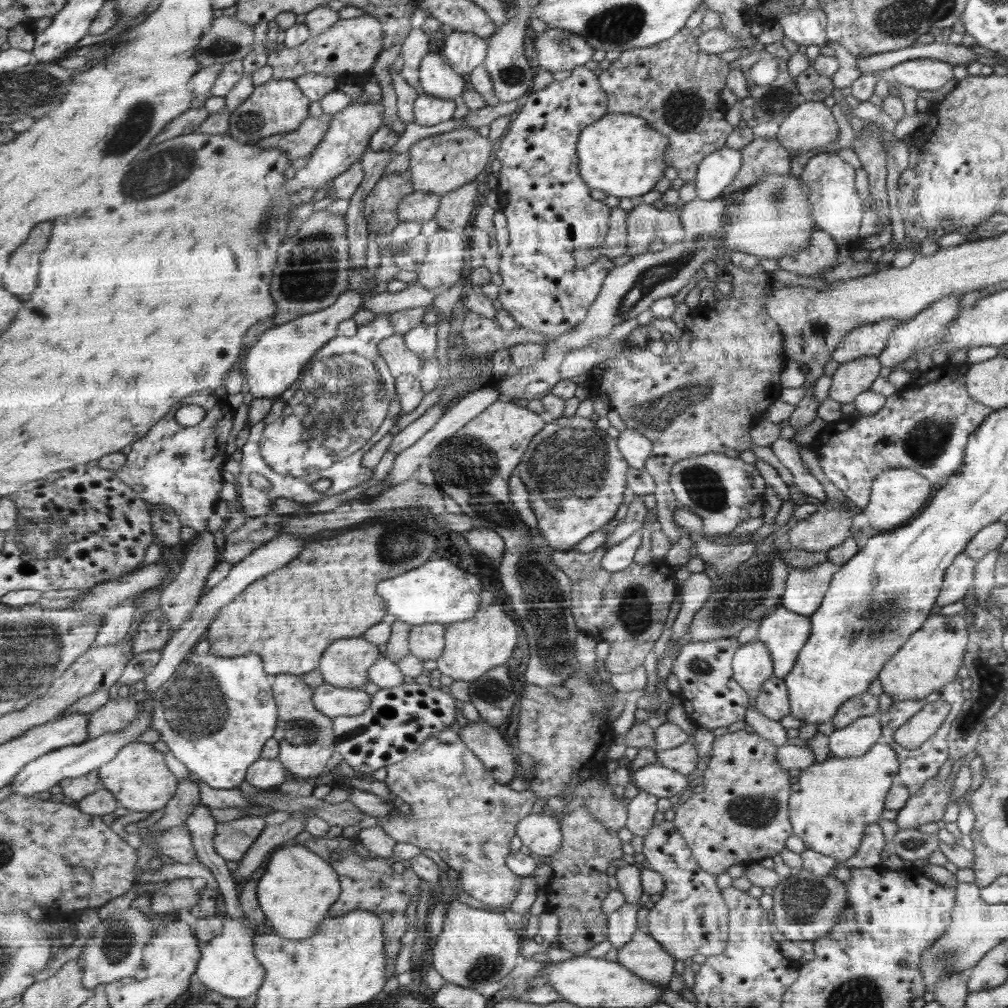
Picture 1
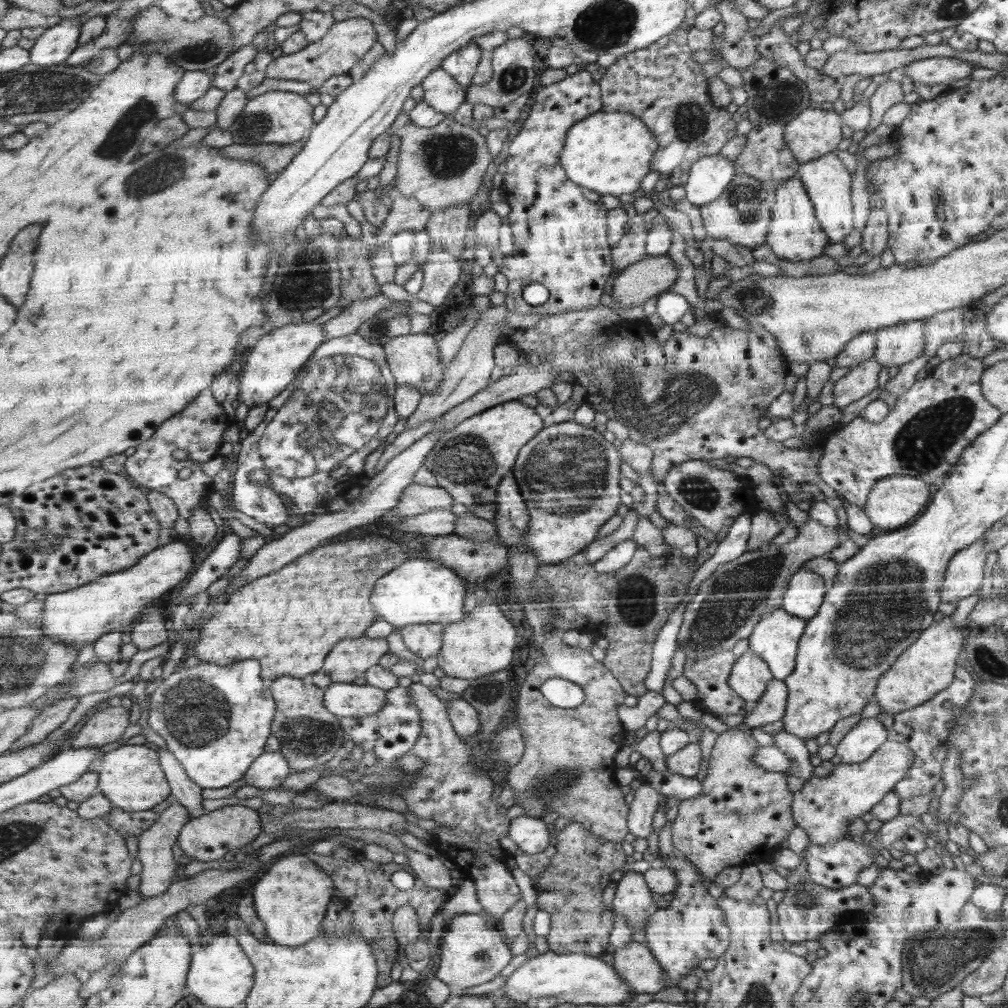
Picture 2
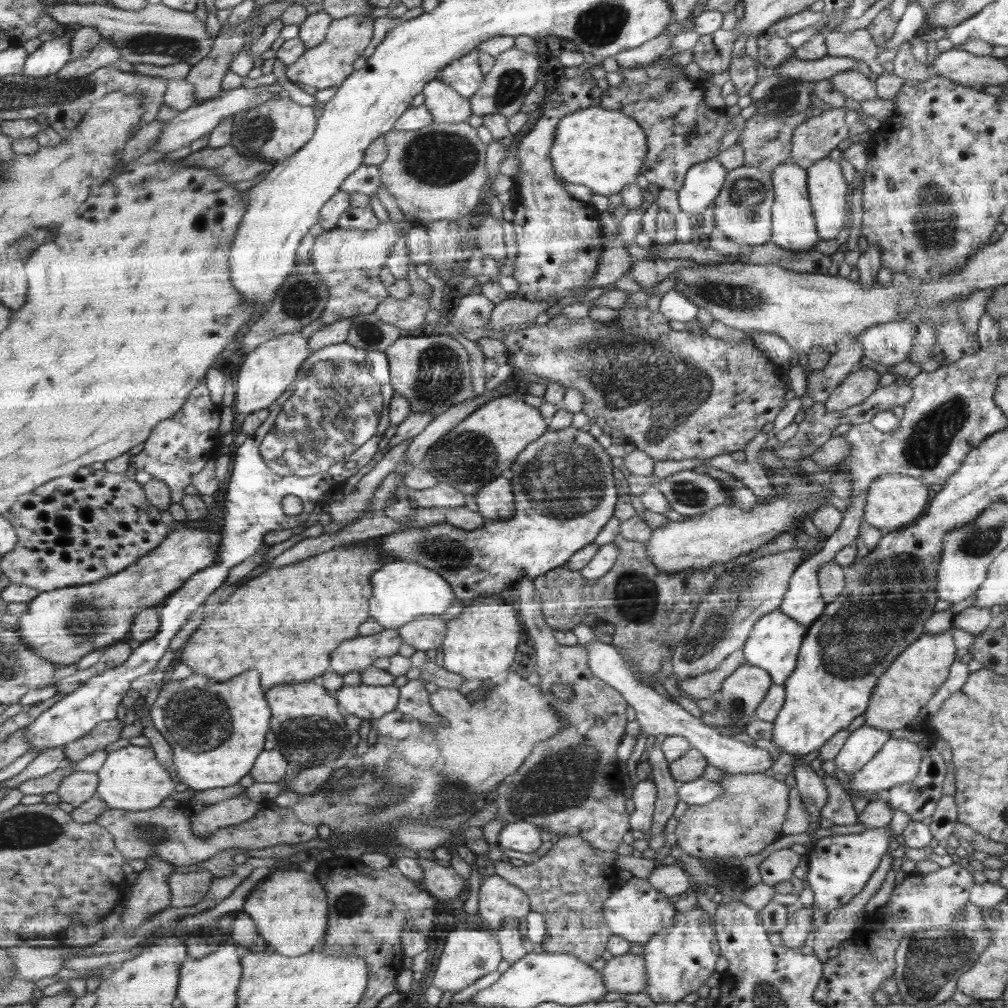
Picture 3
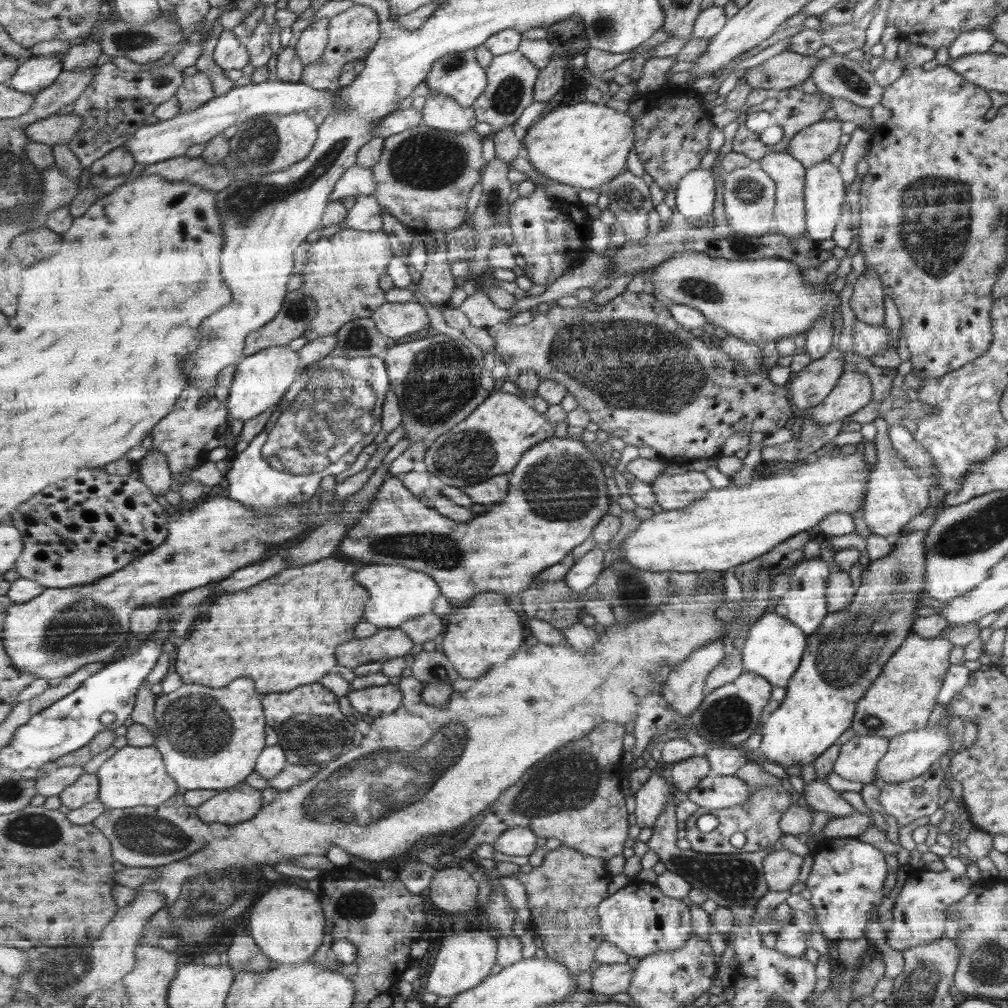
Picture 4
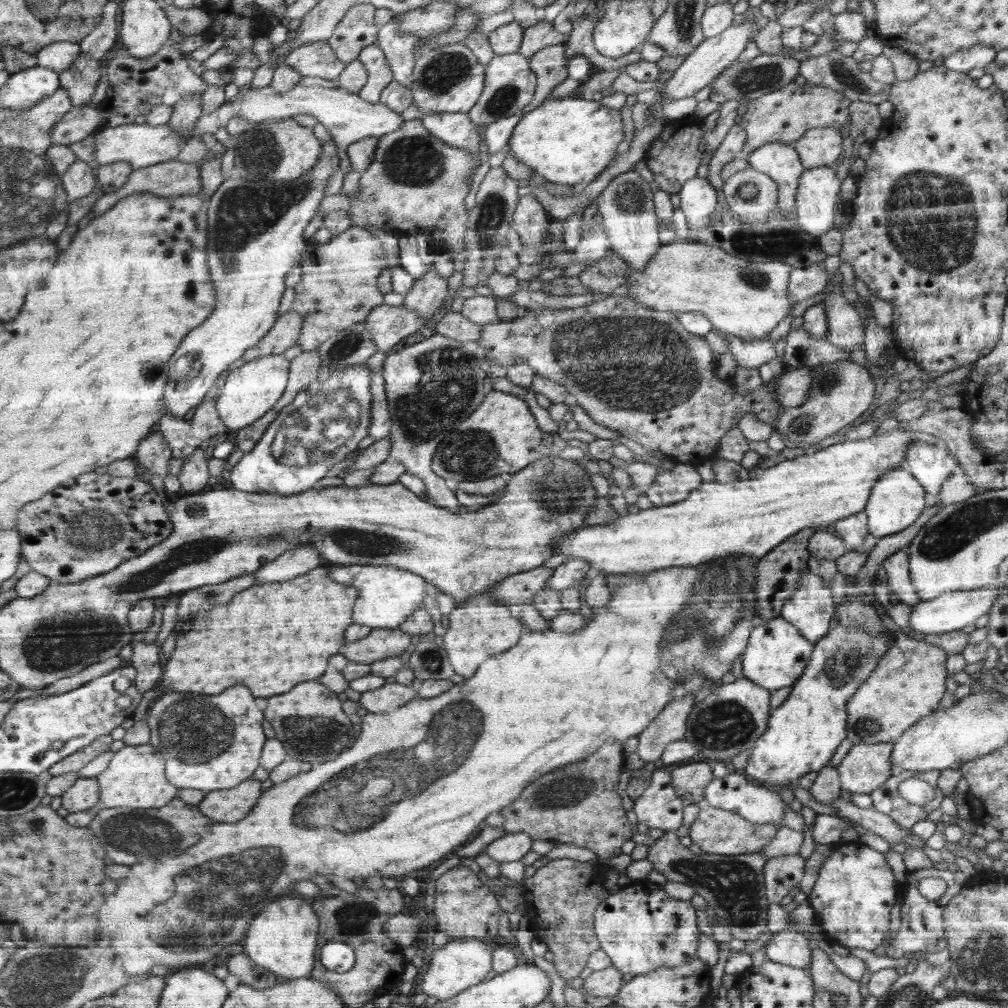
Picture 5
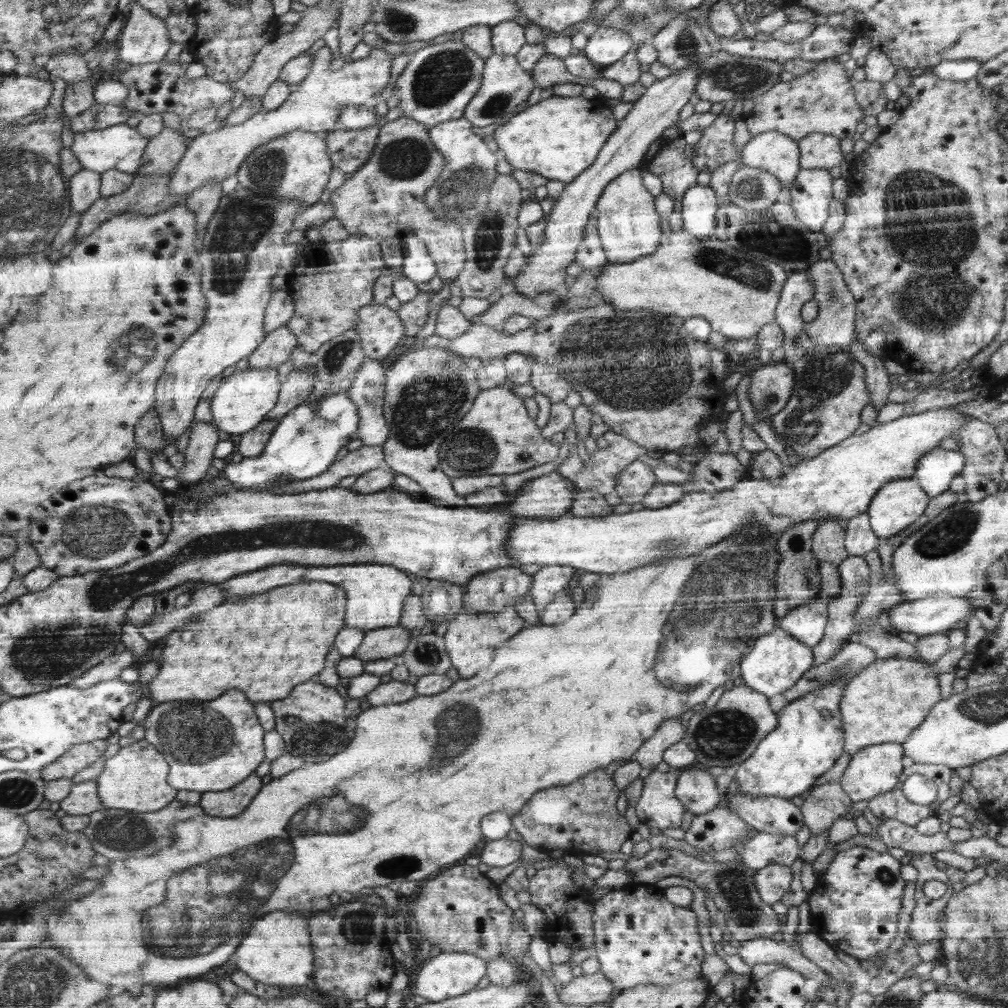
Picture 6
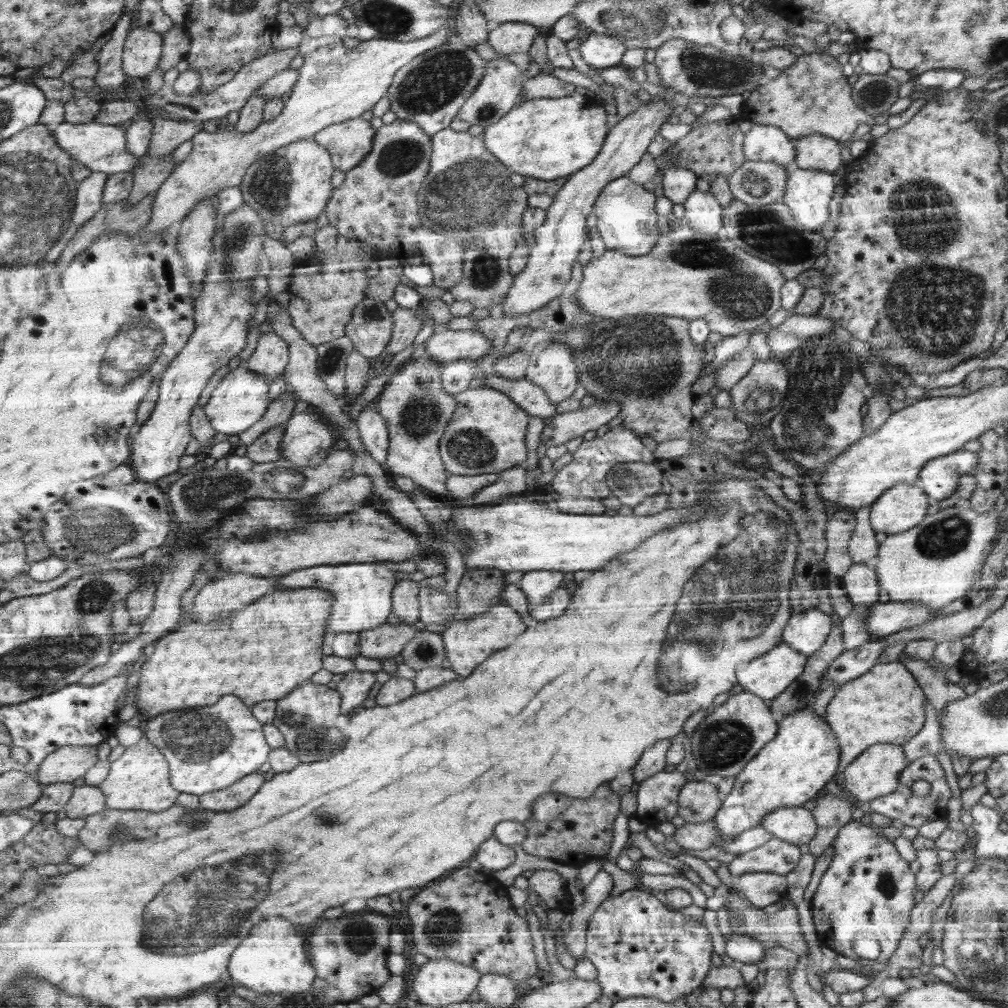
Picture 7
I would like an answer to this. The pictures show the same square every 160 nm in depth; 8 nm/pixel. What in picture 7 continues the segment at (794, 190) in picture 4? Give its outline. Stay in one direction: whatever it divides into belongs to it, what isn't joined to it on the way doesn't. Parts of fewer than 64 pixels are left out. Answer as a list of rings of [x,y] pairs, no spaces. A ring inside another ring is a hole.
[[[756,124],[743,138],[743,153],[747,160],[775,162],[787,167],[797,158],[794,140],[777,126]]]

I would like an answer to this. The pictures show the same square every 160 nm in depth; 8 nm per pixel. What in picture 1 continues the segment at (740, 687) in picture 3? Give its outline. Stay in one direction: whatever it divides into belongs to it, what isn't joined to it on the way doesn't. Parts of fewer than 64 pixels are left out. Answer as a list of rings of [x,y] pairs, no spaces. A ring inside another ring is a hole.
[[[760,641],[740,645],[733,656],[733,678],[746,691],[759,689],[772,674],[772,653]]]

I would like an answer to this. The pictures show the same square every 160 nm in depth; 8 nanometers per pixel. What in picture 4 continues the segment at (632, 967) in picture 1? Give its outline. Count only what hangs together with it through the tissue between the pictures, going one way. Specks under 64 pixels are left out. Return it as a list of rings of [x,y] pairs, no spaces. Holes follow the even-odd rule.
[[[628,963],[600,965],[593,972],[592,991],[601,995],[627,992],[633,977],[633,970]]]

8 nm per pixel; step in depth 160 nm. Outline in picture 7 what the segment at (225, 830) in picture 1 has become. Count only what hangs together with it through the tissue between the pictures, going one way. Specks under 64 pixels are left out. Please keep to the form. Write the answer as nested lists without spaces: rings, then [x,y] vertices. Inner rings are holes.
[[[254,773],[254,776],[246,776],[246,780],[238,780],[234,788],[223,788],[200,795],[199,804],[204,810],[212,812],[228,812],[244,806],[256,792],[258,788],[264,786],[264,774]]]

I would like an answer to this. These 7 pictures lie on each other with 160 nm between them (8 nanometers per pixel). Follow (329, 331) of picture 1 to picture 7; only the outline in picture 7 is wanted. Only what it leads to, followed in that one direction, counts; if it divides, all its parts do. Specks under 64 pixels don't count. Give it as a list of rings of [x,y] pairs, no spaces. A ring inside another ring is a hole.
[[[235,365],[214,389],[210,401],[204,406],[203,412],[208,418],[210,426],[217,433],[230,436],[240,435],[262,419],[266,413],[268,402],[270,402],[270,398],[268,398],[268,384],[266,384],[265,376],[249,370],[246,366]]]

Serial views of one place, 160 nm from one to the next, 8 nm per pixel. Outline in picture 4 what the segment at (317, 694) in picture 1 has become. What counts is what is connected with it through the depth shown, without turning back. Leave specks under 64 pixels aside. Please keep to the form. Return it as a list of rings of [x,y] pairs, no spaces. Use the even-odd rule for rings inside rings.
[[[386,684],[380,687],[350,690],[347,697],[354,710],[376,719],[397,711],[403,704],[404,693],[400,686]]]

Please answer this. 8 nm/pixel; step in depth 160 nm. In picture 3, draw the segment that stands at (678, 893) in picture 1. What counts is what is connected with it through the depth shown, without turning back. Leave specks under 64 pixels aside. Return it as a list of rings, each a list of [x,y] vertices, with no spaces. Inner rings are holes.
[[[700,907],[690,912],[679,911],[675,920],[676,924],[658,931],[643,946],[647,978],[644,992],[655,1004],[682,1002],[686,994],[692,994],[694,990],[704,986],[708,976],[714,972],[716,960],[721,954],[710,918]]]

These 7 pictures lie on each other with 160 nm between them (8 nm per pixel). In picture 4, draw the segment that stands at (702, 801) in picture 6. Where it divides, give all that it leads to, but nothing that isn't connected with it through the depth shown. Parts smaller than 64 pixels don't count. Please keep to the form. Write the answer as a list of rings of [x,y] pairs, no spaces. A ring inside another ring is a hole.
[[[692,755],[686,760],[675,763],[670,776],[674,781],[674,786],[687,793],[711,772],[709,759],[705,755]]]

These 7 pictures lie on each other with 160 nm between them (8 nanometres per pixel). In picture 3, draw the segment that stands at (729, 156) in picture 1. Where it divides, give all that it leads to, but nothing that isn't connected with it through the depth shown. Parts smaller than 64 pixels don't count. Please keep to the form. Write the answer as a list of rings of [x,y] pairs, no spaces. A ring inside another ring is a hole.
[[[717,158],[689,168],[684,186],[677,191],[680,210],[694,217],[706,211],[710,204],[715,203],[726,175],[727,170]]]

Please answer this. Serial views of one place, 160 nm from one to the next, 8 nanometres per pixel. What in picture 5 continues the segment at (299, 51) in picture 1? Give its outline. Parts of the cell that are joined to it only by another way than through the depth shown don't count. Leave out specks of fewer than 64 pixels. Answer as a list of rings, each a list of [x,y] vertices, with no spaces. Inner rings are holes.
[[[360,4],[346,11],[342,20],[327,38],[336,59],[348,64],[358,59],[362,48],[377,42],[378,28],[374,24],[372,4]]]

